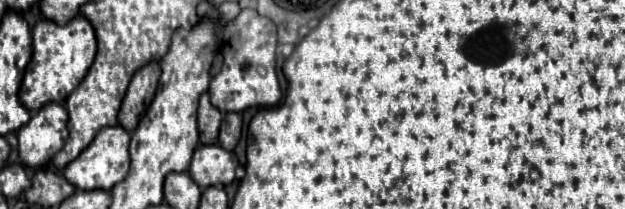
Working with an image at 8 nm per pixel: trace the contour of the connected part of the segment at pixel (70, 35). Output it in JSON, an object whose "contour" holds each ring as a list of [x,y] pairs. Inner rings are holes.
{"contour":[[[74,17],[64,27],[52,21],[38,21],[32,29],[32,59],[26,65],[22,83],[20,83],[20,103],[28,111],[38,111],[46,103],[60,103],[68,99],[68,95],[80,85],[84,75],[88,73],[96,55],[96,35],[92,25],[82,17]]]}

